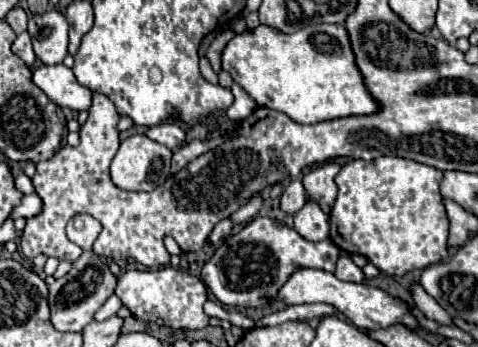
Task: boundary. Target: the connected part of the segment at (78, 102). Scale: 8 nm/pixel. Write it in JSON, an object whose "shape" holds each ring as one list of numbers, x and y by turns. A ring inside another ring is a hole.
{"shape":[[65,64,39,66,33,70,33,82,61,108,71,110,89,110,91,108,91,90,83,88,71,68]]}

